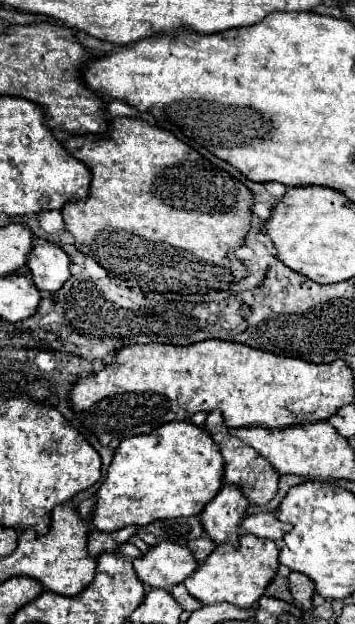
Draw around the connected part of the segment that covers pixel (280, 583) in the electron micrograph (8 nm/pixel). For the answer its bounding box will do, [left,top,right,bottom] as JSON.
[265,574,293,602]

